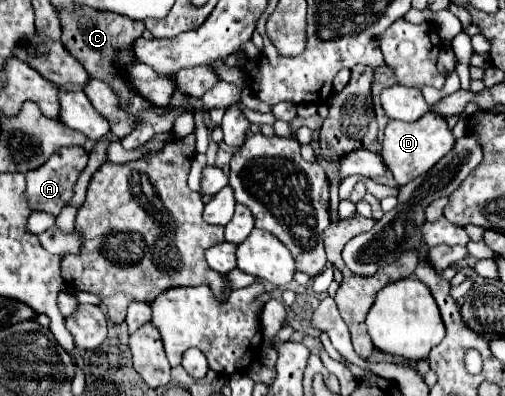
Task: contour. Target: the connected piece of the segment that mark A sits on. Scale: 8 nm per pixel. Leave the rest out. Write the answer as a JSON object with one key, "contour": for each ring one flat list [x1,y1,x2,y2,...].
{"contour":[[81,146,61,148,61,152,57,152,57,156,51,156,51,160,47,160,47,164,25,174,27,200,29,200,31,210,43,210,43,212,51,212,53,216,57,216,61,212,61,208,69,204,69,200,73,196,73,184,75,184,77,176,81,174,81,170,85,168,85,164,87,164,85,148,81,148]]}

